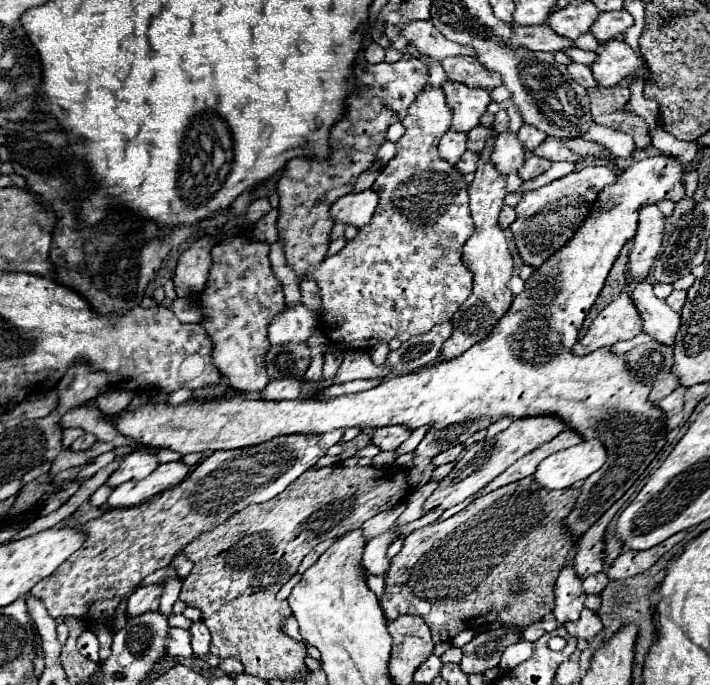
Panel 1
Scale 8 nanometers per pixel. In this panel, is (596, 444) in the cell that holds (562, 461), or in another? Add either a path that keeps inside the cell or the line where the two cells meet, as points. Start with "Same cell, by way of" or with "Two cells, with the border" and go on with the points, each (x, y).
Same cell, by way of (588, 447)

